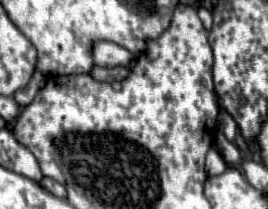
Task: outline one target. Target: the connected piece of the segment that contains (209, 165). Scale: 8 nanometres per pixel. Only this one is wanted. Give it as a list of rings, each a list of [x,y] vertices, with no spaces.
[[[212,148],[212,150],[208,152],[208,156],[206,156],[206,170],[208,170],[208,174],[210,174],[210,176],[222,174],[226,168],[228,168],[228,166],[226,166],[224,158],[218,154],[218,150]]]

